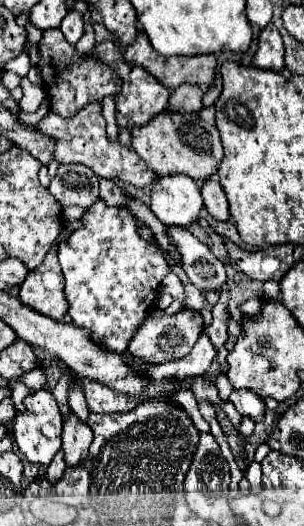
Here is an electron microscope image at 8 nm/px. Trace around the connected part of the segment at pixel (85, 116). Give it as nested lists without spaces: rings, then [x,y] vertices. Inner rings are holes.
[[[90,103],[74,115],[74,119],[64,119],[56,113],[46,113],[38,123],[38,131],[52,135],[56,139],[56,161],[58,163],[82,163],[90,167],[98,177],[128,183],[134,187],[146,187],[152,183],[154,173],[138,157],[136,151],[120,147],[120,143],[110,143],[106,135],[106,121],[102,117],[102,105]]]

